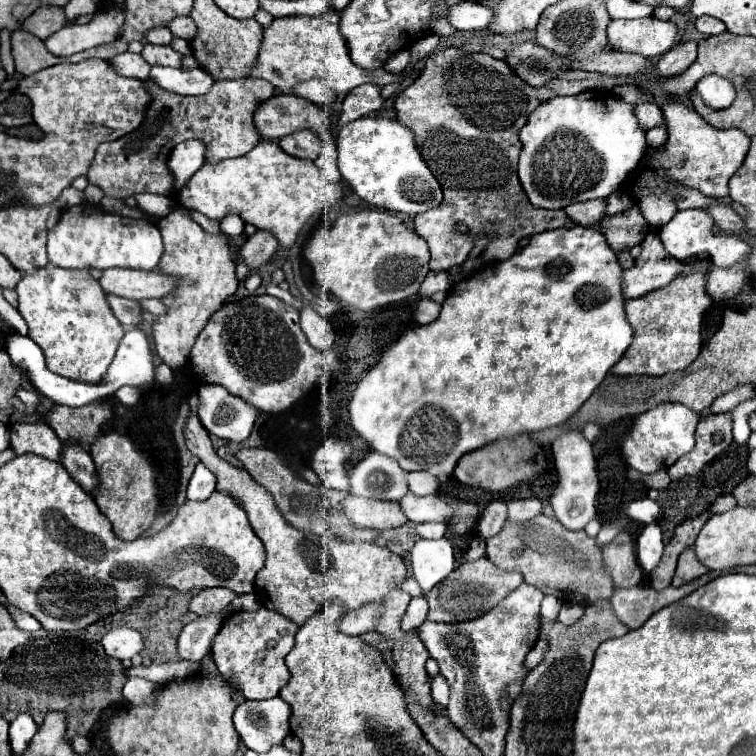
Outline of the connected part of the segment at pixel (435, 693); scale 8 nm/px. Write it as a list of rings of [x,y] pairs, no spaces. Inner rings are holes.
[[[436,675],[436,677],[432,677],[432,697],[434,697],[434,701],[436,703],[440,703],[442,707],[446,707],[448,705],[448,683],[446,683],[446,679],[442,677],[442,675]]]

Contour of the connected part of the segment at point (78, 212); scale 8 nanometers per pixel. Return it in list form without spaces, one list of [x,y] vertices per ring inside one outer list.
[[[72,205],[60,213],[58,223],[48,231],[48,259],[64,269],[144,269],[154,271],[164,253],[162,235],[150,221],[122,219],[114,213],[104,213],[94,205]]]

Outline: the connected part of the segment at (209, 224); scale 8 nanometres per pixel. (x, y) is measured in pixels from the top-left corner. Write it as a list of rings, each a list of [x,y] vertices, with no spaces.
[[[190,211],[190,215],[192,215],[192,219],[199,223],[206,232],[212,234],[217,234],[220,232],[220,225],[218,221],[211,220],[196,211]]]

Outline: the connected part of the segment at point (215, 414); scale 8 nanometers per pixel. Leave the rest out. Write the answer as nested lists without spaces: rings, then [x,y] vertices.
[[[200,385],[200,421],[208,433],[242,443],[250,437],[260,415],[256,407],[228,393],[222,385]]]

